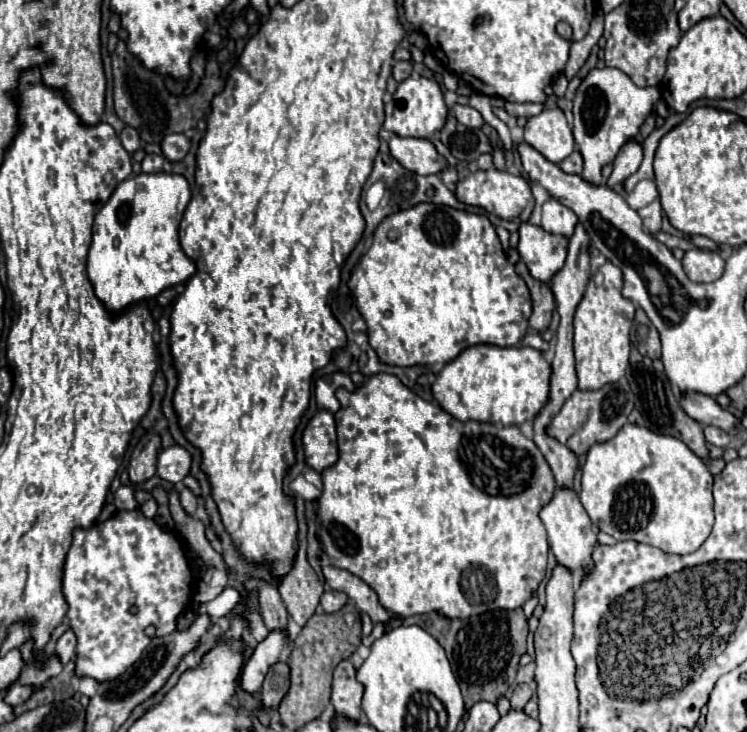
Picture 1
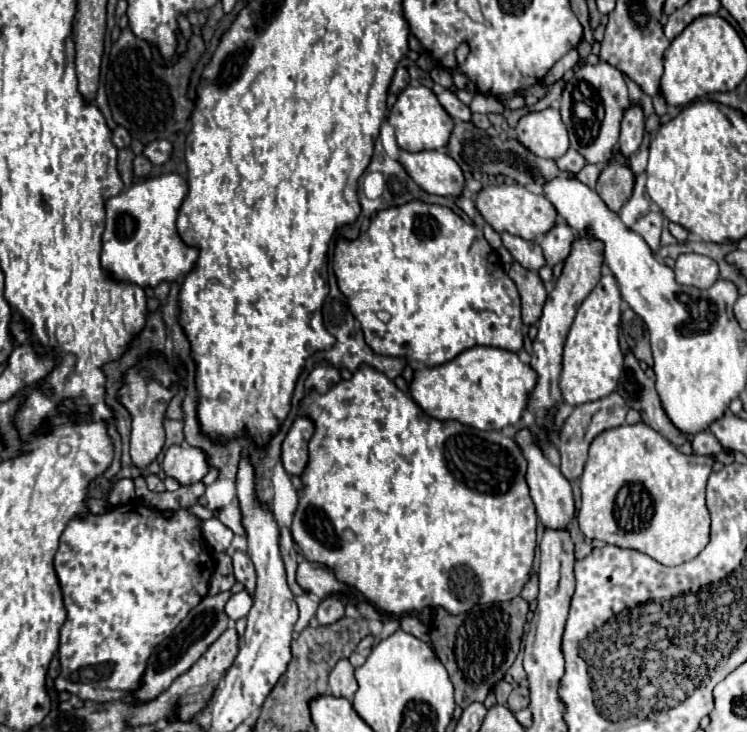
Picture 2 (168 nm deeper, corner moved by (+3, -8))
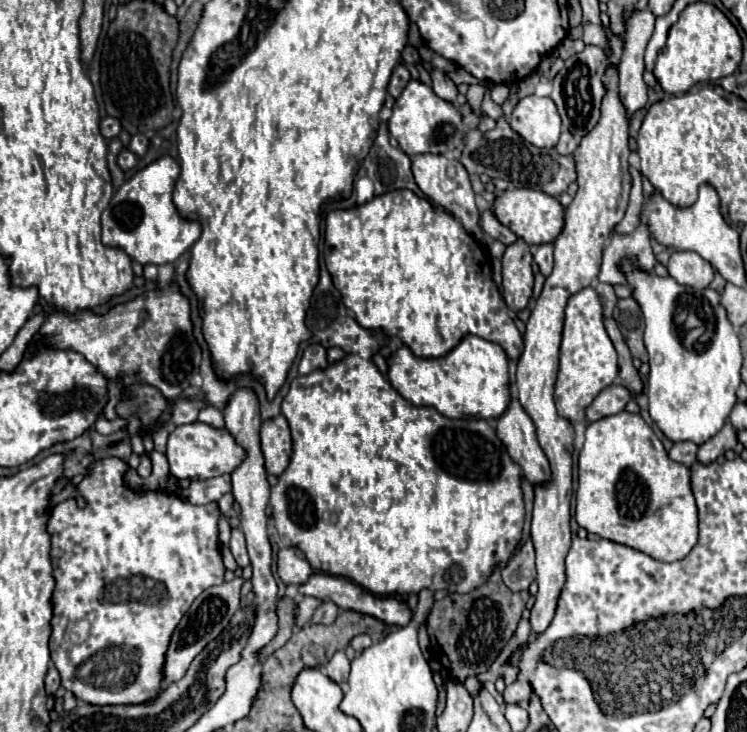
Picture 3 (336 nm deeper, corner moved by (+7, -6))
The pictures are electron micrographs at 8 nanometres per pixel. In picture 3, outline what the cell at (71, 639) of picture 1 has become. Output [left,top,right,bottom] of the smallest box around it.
[46,665,60,693]

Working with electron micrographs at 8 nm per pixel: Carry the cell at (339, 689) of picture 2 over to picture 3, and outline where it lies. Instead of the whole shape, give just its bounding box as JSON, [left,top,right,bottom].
[322,651,350,687]

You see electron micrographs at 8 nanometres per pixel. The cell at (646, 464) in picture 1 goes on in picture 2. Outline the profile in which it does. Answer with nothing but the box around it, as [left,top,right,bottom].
[578,421,714,567]

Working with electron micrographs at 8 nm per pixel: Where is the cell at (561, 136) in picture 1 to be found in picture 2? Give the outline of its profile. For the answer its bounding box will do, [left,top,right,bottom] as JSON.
[516,107,568,159]

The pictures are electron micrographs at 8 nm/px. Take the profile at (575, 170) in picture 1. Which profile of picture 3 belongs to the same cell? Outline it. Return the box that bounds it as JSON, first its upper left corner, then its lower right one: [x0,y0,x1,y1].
[556,133,576,155]

